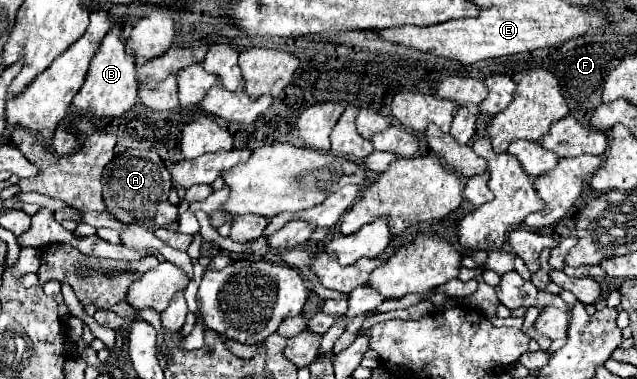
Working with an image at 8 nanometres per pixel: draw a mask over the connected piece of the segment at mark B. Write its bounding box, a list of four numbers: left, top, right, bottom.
[71,24,139,118]

